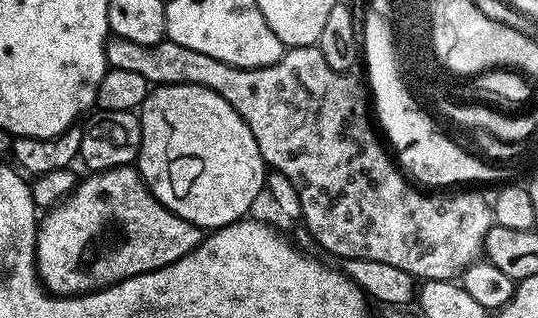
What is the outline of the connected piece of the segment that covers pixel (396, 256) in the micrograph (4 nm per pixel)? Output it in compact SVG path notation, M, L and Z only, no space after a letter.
M113 36L105 43L105 60L112 69L124 68L127 72L135 72L137 75L146 78L154 87L191 84L192 86L202 86L219 96L223 96L223 100L227 100L227 104L231 104L231 108L235 108L235 112L239 112L239 116L245 121L247 128L251 128L251 136L255 136L255 144L259 144L259 152L263 156L266 167L270 171L287 176L287 180L291 180L291 184L295 184L295 192L299 192L301 218L303 223L305 222L306 228L309 229L310 236L327 253L334 254L338 260L347 258L379 260L382 264L391 264L394 268L403 268L403 272L410 274L414 280L443 280L447 282L456 279L472 262L476 262L482 257L487 232L495 225L493 211L487 205L487 198L484 198L481 194L426 192L414 185L399 169L398 163L391 157L390 151L385 146L386 151L381 147L381 144L383 145L382 139L377 139L379 134L374 129L375 122L371 117L371 102L367 97L366 87L362 83L361 87L355 79L349 78L353 76L348 73L331 68L331 64L327 64L327 60L323 57L320 45L294 46L286 49L285 55L278 62L263 68L239 68L231 64L223 64L223 60L215 60L215 56L206 56L203 52L194 52L191 48L183 48L183 44L175 44L168 40L144 46L143 44L135 44L135 40L123 40Z

